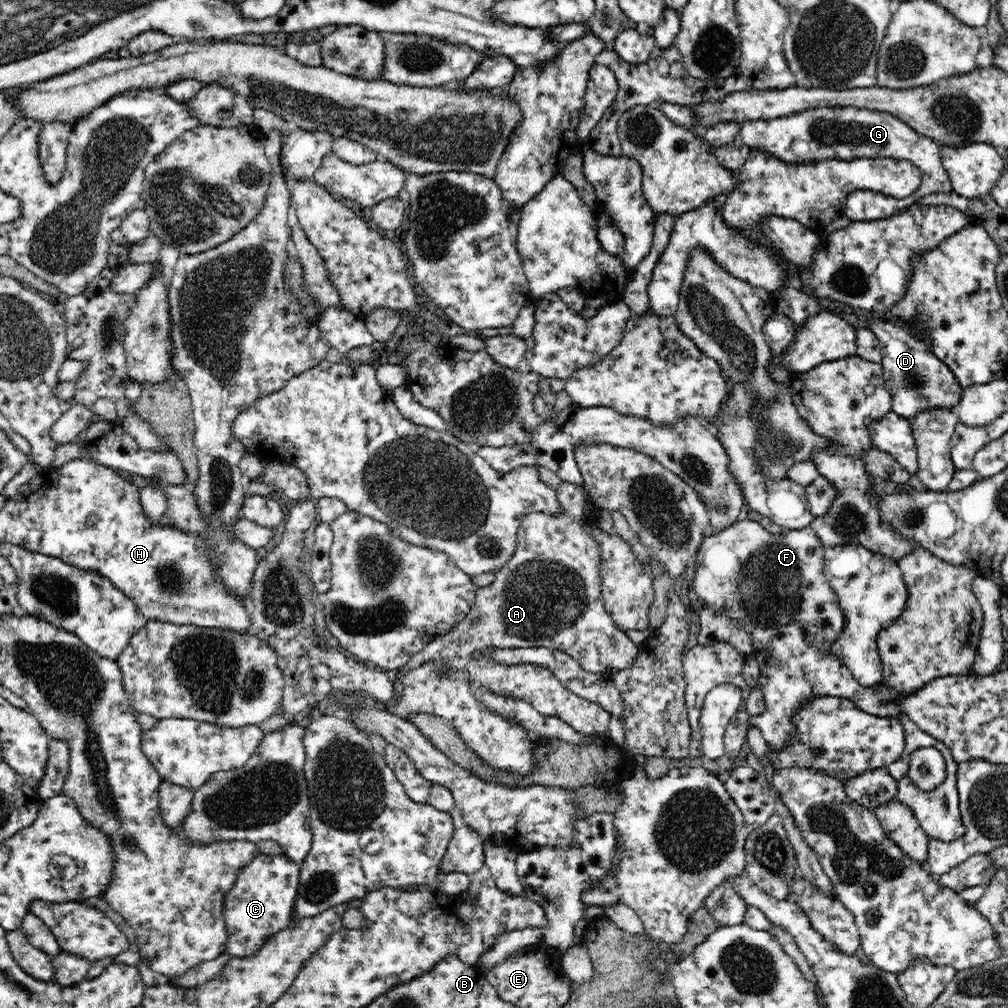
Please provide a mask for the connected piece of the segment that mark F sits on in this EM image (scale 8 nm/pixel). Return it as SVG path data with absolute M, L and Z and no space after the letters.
M744 519L739 522L735 522L730 526L724 528L724 530L715 531L713 534L707 532L698 548L698 552L695 554L695 566L693 572L693 588L696 595L700 597L704 602L704 605L714 607L714 609L730 609L730 615L732 619L738 619L738 621L744 621L746 625L746 630L749 630L752 637L752 642L754 646L753 657L756 658L757 662L760 664L760 676L759 676L759 687L764 693L765 698L765 711L760 715L750 718L751 726L756 726L762 732L763 737L766 739L768 750L779 753L784 747L787 747L790 743L793 743L793 738L796 737L796 725L794 725L794 715L800 710L800 707L812 699L818 697L838 697L838 698L848 698L856 703L856 706L864 712L874 714L876 716L883 717L896 717L900 710L901 702L906 698L904 692L898 692L891 688L891 686L886 686L883 682L878 683L873 687L862 687L856 679L852 676L852 671L836 657L834 653L834 643L839 639L840 634L844 632L844 626L846 626L846 617L844 617L844 610L840 609L840 602L836 597L834 590L830 587L829 580L825 575L825 570L823 569L824 562L824 551L825 547L823 542L818 538L818 535L814 532L811 526L800 530L788 530L785 529L783 533L778 533L773 535L768 533L762 525L758 524L757 521Z

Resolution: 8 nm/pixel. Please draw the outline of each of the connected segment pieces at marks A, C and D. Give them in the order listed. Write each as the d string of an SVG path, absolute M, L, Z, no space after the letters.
M562 481L555 490L555 493L556 499L560 502L560 510L554 512L554 514L530 513L524 517L517 534L516 550L514 550L512 558L509 558L504 566L500 566L500 568L494 572L494 579L489 586L477 588L475 602L472 604L470 613L466 616L465 620L460 622L459 626L453 627L451 631L448 631L446 634L435 637L432 642L429 642L424 646L421 652L414 654L414 656L410 658L410 661L403 666L403 669L406 670L406 672L414 670L414 668L418 668L418 666L425 664L426 662L444 661L445 659L453 660L455 657L468 656L482 650L536 647L563 651L565 654L570 655L574 661L577 661L584 670L594 674L600 673L613 676L621 670L626 670L634 666L634 662L636 662L636 658L639 656L640 652L639 645L634 643L633 640L627 636L626 632L620 630L616 623L614 623L614 619L612 619L612 616L605 608L605 601L602 597L601 548L600 543L591 533L592 527L598 527L596 520L601 509L592 500L589 490L584 484L574 484L573 482Z
M260 853L240 871L232 890L228 891L223 913L228 942L225 952L232 957L255 955L268 940L268 936L284 930L292 922L294 900L298 894L300 866L285 854L264 855Z
M868 317L866 322L884 349L885 357L880 363L886 389L892 395L892 411L911 420L924 410L950 410L960 402L963 389L948 366L926 347L926 343L916 339L904 326L895 325L885 318Z

